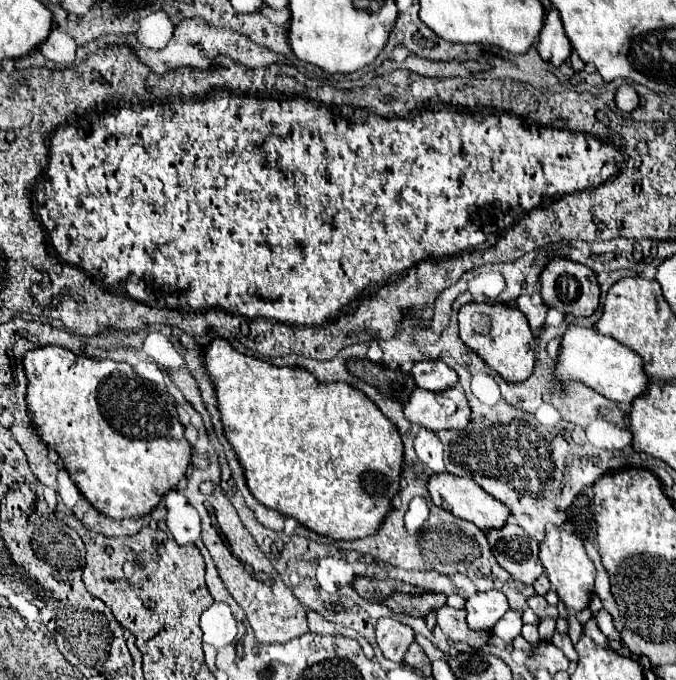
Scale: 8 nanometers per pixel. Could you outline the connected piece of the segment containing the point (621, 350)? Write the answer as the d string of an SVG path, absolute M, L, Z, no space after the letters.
M569 326L569 330L563 334L555 376L559 382L581 380L617 404L631 404L639 394L645 392L649 384L649 376L645 374L643 362L637 354L633 354L627 346L619 344L611 336L603 336L597 330L583 326Z

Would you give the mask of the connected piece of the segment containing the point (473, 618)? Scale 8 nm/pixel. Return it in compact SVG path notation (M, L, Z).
M487 590L483 594L475 594L467 598L465 604L467 610L467 624L475 630L487 630L493 628L503 614L509 610L507 596L497 590Z

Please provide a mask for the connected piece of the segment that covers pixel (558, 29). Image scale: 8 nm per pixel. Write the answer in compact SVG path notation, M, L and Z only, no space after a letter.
M551 8L549 14L545 16L545 26L541 30L537 50L541 58L545 62L551 62L553 66L561 66L571 54L571 44L569 38L565 36L565 28L561 24L557 8Z

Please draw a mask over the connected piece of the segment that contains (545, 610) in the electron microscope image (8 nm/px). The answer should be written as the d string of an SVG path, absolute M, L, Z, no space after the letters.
M535 594L535 596L531 596L531 598L527 600L527 604L529 604L529 608L531 608L535 614L539 614L541 618L545 618L545 616L553 616L553 618L557 618L557 616L559 616L557 608L551 606L551 604L547 604L545 596Z

